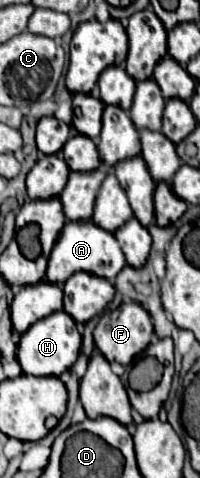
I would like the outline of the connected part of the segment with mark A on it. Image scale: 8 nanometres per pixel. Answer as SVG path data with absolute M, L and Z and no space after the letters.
M67 221L51 249L47 279L57 285L63 285L77 271L87 271L105 279L115 279L115 275L125 267L125 263L125 255L113 233L101 229L93 221Z

